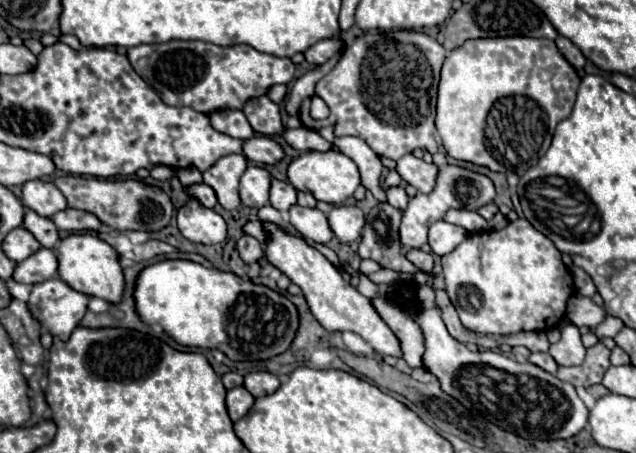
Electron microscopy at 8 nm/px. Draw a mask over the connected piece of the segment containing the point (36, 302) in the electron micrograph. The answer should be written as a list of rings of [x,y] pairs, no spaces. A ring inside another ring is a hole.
[[[52,277],[32,285],[28,309],[52,335],[68,341],[70,333],[88,311],[88,295],[74,291],[60,277]]]

